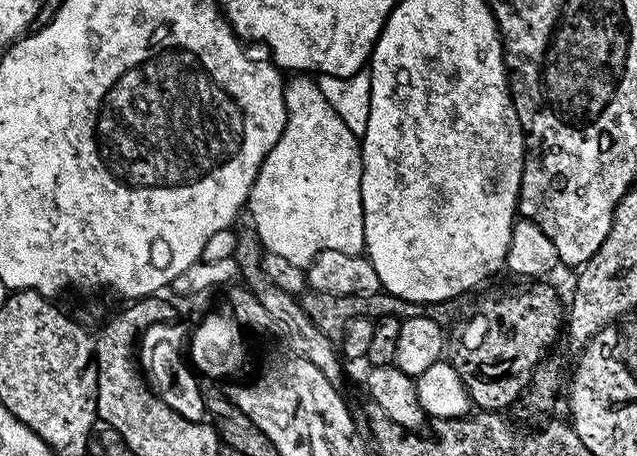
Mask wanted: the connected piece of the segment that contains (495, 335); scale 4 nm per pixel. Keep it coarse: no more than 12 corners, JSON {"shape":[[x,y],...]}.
{"shape":[[548,282],[484,304],[451,364],[471,403],[508,410],[561,335]]}

